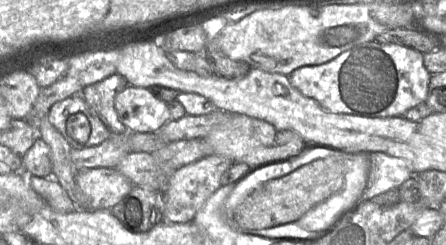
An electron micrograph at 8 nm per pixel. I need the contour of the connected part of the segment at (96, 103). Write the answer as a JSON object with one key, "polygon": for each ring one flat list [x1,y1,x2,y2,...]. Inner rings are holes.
{"polygon":[[115,73,102,81,86,86,81,92,88,106,94,110,112,134,128,132,115,109,115,97,127,85,129,84,126,79]]}

